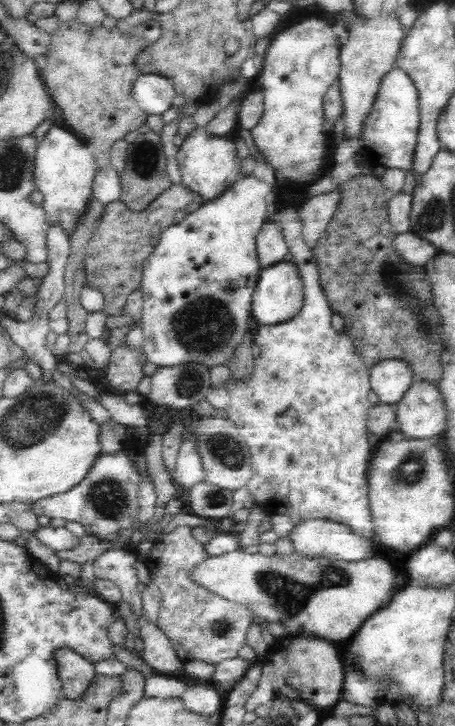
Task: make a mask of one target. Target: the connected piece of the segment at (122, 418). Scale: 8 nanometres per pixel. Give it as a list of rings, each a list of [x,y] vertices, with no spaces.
[[[102,392],[94,397],[94,400],[100,403],[110,413],[110,418],[114,419],[118,424],[123,424],[125,427],[146,427],[148,417],[144,415],[144,408],[138,404],[128,405],[122,395],[116,396],[114,392]]]

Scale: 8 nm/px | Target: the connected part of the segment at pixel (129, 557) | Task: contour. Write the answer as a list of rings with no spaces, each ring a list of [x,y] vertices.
[[[131,546],[109,547],[97,557],[92,565],[98,579],[115,582],[122,591],[122,599],[132,607],[136,618],[142,616],[142,598],[136,587],[139,578],[135,567],[137,555]]]

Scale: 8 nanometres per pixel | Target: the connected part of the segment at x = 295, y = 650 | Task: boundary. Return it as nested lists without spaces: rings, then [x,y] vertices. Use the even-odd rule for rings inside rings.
[[[302,635],[285,639],[283,648],[288,653],[288,682],[300,693],[300,700],[321,710],[336,706],[341,700],[345,679],[345,664],[338,648],[314,635]]]

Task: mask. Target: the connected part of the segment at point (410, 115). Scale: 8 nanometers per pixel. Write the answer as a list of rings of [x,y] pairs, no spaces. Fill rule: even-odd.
[[[396,66],[381,80],[375,103],[364,121],[359,144],[377,155],[378,163],[409,171],[415,157],[420,124],[419,94],[411,76]]]

